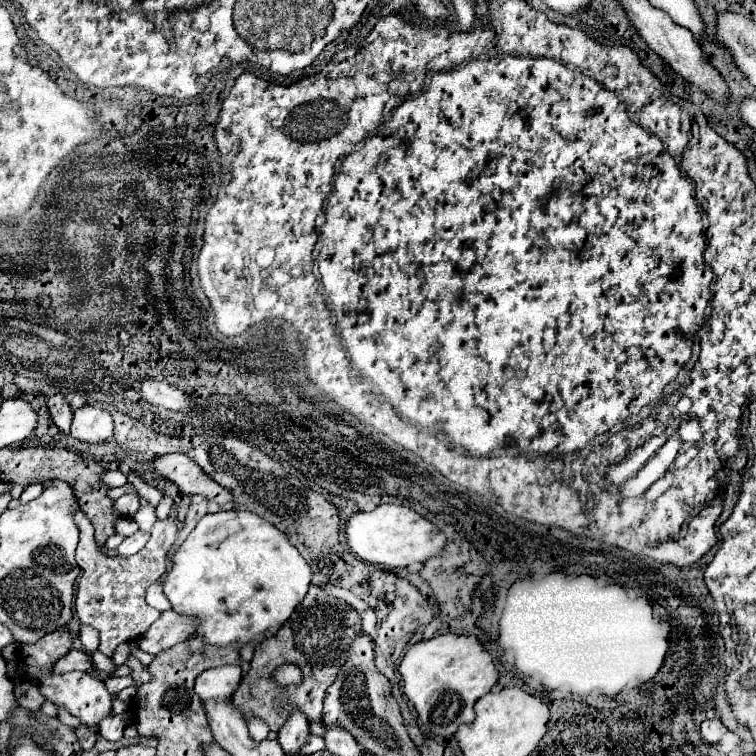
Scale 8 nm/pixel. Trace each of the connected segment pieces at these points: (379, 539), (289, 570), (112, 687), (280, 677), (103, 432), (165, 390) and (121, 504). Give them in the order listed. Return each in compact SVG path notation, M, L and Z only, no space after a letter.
M380 504L372 512L356 512L348 518L344 526L344 534L350 550L372 566L386 568L404 568L414 562L424 562L432 556L440 556L444 548L444 534L426 518L416 514L406 506Z
M222 510L222 512L216 512L216 514L206 514L198 524L196 528L188 534L188 538L182 542L182 546L172 554L172 568L170 572L166 574L164 578L164 594L166 598L172 602L172 610L178 612L178 614L186 614L190 618L194 618L194 624L196 624L196 636L200 636L204 640L204 644L212 644L212 646L220 646L220 648L226 648L226 646L232 646L236 644L238 650L242 650L248 642L254 642L254 644L260 644L264 642L266 638L274 636L282 624L292 616L292 612L296 610L296 606L304 600L308 588L310 588L310 578L312 578L312 570L308 566L308 562L300 556L300 552L290 544L290 540L286 538L284 532L280 532L276 526L272 526L270 522L262 520L260 516L252 514L252 512L244 512L244 510Z
M130 674L128 676L112 676L106 680L106 688L110 690L110 694L118 694L120 690L124 690L128 686L134 686L134 680Z
M292 664L280 666L280 668L276 670L276 676L274 676L274 678L278 680L278 684L280 684L282 688L288 686L288 684L294 684L294 682L300 682L300 680L302 680L300 668L298 668L298 666L292 666Z
M82 406L74 412L70 436L86 444L102 444L112 438L112 418L104 410Z
M136 378L134 388L140 392L142 400L146 400L152 406L168 410L184 410L188 404L188 396L182 390L168 386L166 382L158 382L152 378Z
M130 492L130 494L124 494L122 498L118 498L116 502L114 502L114 510L120 514L120 516L124 516L124 518L132 518L134 514L136 514L136 510L138 510L138 496L136 496L136 492Z

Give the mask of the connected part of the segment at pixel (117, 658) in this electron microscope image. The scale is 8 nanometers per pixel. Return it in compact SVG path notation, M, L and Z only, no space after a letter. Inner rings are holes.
M126 642L126 644L120 644L120 646L114 650L114 656L112 656L114 666L120 666L120 664L124 664L124 662L126 662L126 658L128 658L128 654L130 654L132 646L134 646L132 642Z

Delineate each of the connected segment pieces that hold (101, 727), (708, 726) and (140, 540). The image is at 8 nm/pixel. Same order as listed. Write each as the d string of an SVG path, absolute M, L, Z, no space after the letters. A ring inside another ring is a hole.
M108 716L98 724L98 732L102 738L106 738L110 742L118 742L124 732L124 722L120 716Z
M714 718L714 720L704 720L704 722L700 724L700 734L702 734L702 738L704 738L708 744L716 744L716 742L724 736L724 732L726 732L726 726L724 726L718 718Z
M136 532L136 534L132 534L130 538L126 538L118 548L116 548L116 552L120 554L120 556L132 556L132 554L136 554L146 542L148 542L148 534L142 534L142 532Z

